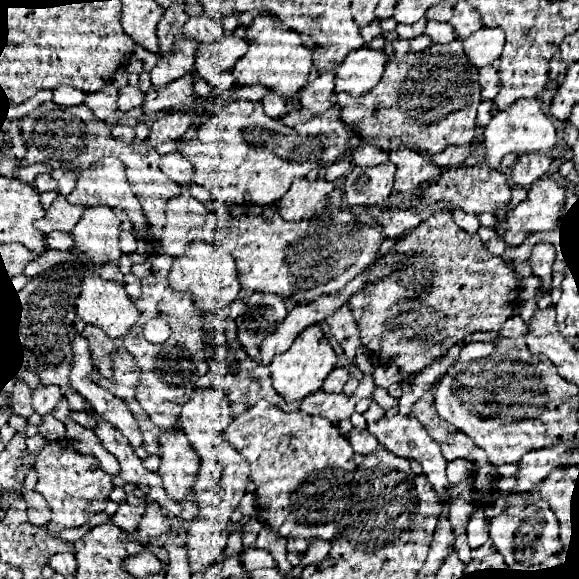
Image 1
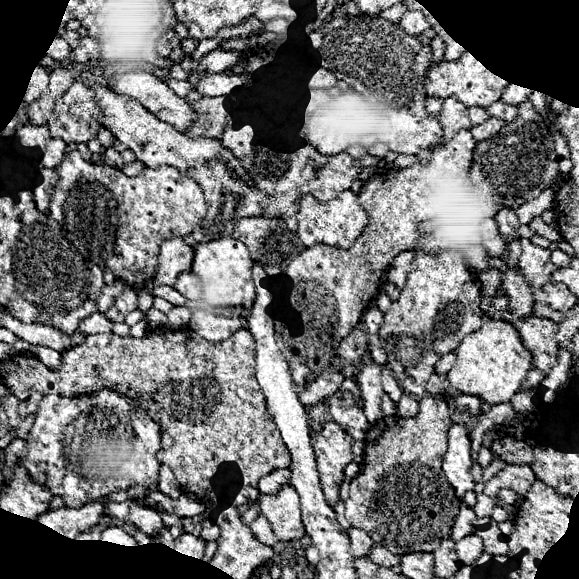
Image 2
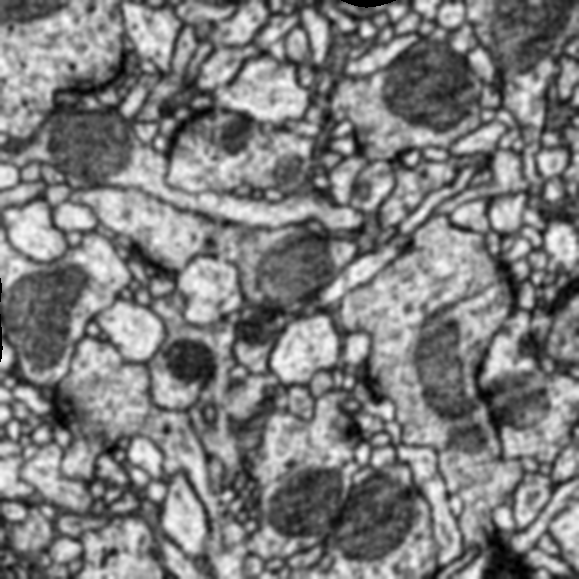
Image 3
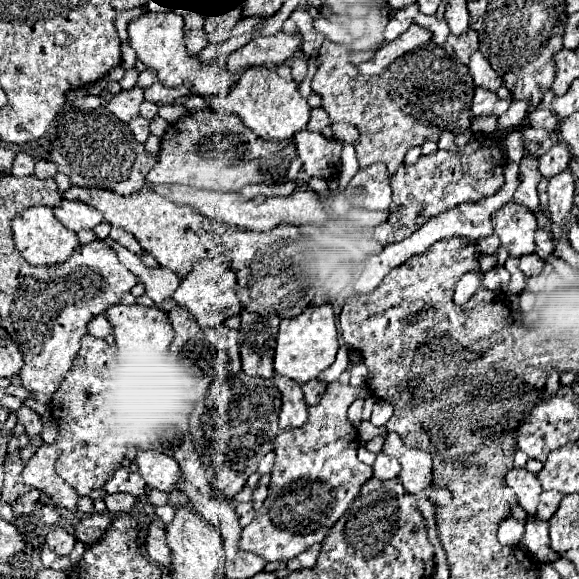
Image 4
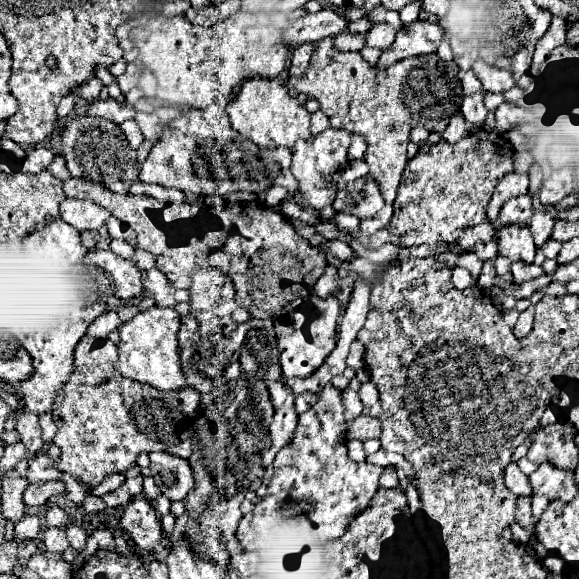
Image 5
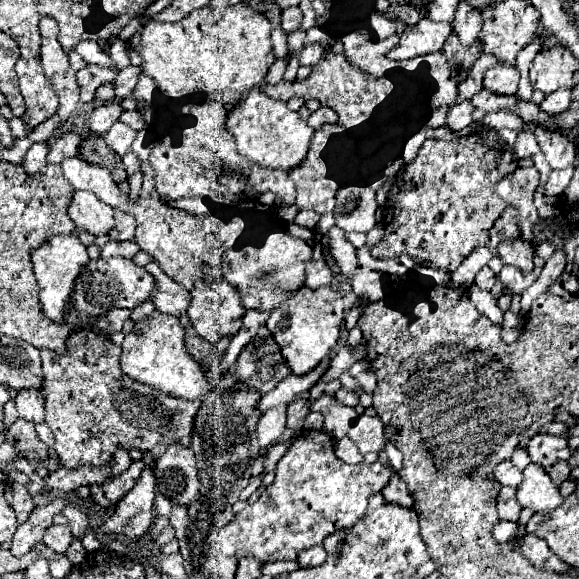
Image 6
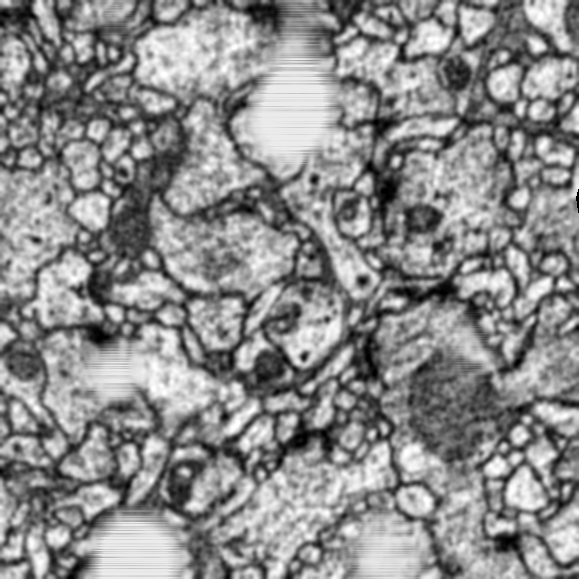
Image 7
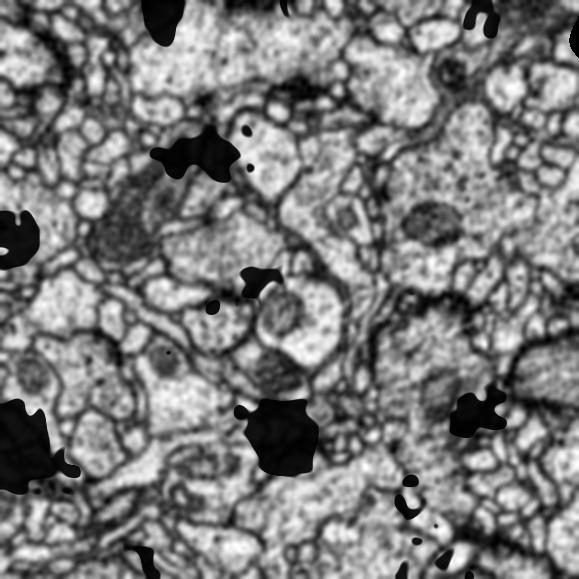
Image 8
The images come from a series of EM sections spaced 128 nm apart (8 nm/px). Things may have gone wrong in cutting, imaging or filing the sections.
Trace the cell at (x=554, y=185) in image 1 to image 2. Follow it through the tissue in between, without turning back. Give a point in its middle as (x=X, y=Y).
(x=239, y=555)

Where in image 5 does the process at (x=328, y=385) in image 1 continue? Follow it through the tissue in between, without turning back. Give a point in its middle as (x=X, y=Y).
(x=306, y=401)

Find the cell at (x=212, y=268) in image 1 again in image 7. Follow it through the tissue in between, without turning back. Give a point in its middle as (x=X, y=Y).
(x=217, y=322)

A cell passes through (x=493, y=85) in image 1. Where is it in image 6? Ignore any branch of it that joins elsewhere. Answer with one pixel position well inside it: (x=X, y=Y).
(x=458, y=118)

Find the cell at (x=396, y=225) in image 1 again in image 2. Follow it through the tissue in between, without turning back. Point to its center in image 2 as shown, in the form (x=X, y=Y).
(x=324, y=385)

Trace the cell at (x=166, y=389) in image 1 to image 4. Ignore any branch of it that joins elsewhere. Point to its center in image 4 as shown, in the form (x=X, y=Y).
(x=198, y=357)

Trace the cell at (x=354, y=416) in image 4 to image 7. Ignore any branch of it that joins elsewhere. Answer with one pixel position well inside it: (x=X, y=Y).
(x=344, y=401)

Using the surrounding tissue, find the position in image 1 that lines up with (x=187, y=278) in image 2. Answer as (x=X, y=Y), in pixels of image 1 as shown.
(x=324, y=387)

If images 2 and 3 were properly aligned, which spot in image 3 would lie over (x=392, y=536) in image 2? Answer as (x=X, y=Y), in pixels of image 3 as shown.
(x=467, y=90)

